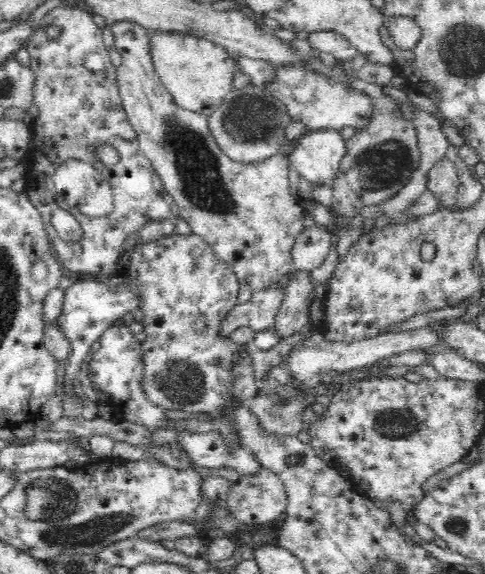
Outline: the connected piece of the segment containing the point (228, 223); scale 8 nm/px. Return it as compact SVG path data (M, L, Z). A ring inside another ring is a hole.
M124 20L115 21L112 24L112 31L114 32L114 47L116 48L117 53L122 57L122 63L118 67L118 83L124 109L128 114L128 119L130 120L132 127L136 130L140 149L151 161L155 172L162 180L162 185L163 188L165 188L165 191L167 191L178 204L179 215L192 227L192 232L202 236L207 241L207 244L213 248L215 255L228 265L228 268L237 276L238 284L245 284L251 288L252 295L255 294L255 292L261 292L276 285L281 276L287 275L294 268L292 266L292 250L295 246L296 236L304 229L303 214L305 208L297 204L297 198L293 197L290 191L288 177L289 169L287 169L289 158L285 157L283 151L280 150L275 156L271 156L271 158L264 160L262 163L249 163L248 165L243 165L243 163L231 161L231 159L221 151L219 145L216 143L215 137L211 134L207 122L208 117L196 112L185 111L177 107L173 102L171 95L163 86L161 79L155 74L155 71L151 66L151 56L148 55L147 29L133 21Z

